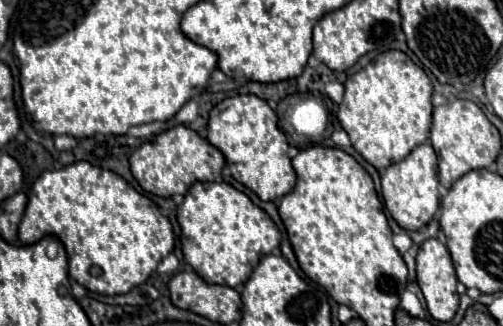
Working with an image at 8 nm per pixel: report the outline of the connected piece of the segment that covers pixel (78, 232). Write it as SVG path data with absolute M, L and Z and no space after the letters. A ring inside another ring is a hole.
M87 161L73 163L59 171L45 171L33 183L23 221L19 225L19 241L29 245L41 241L47 235L55 235L65 245L69 257L69 277L99 295L121 295L141 285L157 269L159 261L175 247L173 227L151 199L135 191L117 173L93 167Z

